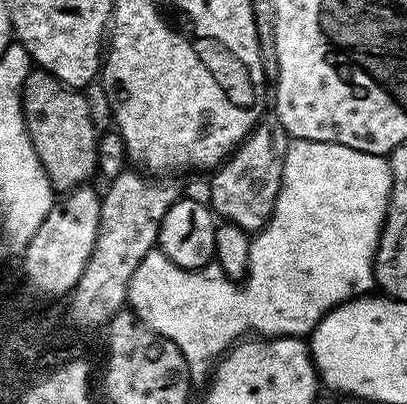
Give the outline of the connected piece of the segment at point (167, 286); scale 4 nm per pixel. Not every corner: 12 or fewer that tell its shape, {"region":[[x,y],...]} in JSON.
{"region":[[291,140],[247,275],[141,258],[127,304],[196,381],[376,287],[384,157]]}

